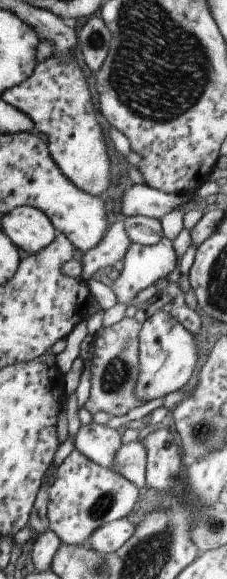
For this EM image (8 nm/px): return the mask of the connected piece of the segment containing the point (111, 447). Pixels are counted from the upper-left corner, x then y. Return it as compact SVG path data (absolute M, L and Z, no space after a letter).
M92 423L81 424L74 436L75 449L96 464L114 466L118 448L122 446L121 433L107 425Z

